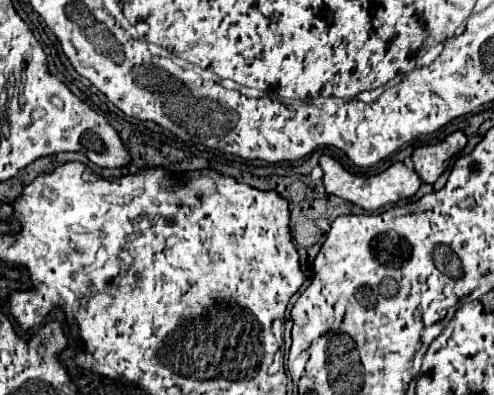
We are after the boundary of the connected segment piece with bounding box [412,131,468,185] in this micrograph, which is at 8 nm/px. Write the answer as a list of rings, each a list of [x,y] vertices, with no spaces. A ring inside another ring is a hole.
[[[456,131],[442,143],[424,145],[424,147],[414,149],[412,161],[414,161],[414,169],[420,175],[420,179],[424,183],[434,185],[436,179],[446,171],[450,161],[466,147],[466,143],[468,143],[466,135],[462,131]]]

